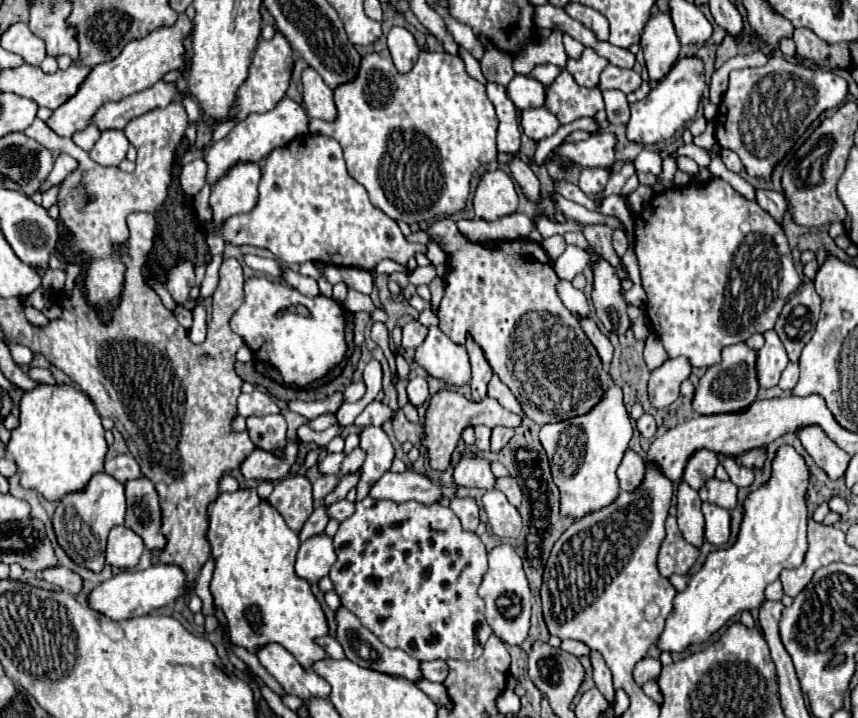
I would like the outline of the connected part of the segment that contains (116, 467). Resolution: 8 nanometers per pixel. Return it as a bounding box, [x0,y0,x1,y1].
[105,453,141,483]

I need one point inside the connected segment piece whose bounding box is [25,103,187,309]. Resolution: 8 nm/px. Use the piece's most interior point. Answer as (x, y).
(94, 202)

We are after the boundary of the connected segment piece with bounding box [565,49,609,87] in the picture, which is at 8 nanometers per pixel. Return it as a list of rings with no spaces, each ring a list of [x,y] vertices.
[[[589,49],[589,57],[585,57],[585,55],[587,55],[587,51],[579,59],[567,59],[565,69],[577,79],[579,85],[597,87],[599,75],[609,65],[609,61],[601,55],[597,55],[593,49]]]

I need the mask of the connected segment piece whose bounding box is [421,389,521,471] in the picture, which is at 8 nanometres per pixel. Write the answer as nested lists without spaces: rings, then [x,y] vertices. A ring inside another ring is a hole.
[[[443,389],[439,393],[433,393],[427,401],[427,411],[425,411],[425,423],[423,423],[423,439],[421,445],[427,449],[429,455],[429,465],[435,471],[447,471],[451,465],[451,455],[461,439],[461,431],[465,427],[477,427],[477,425],[485,425],[485,427],[497,427],[497,425],[505,425],[505,427],[517,427],[517,423],[521,423],[519,415],[513,415],[509,411],[505,411],[497,399],[493,397],[485,397],[481,401],[471,401],[465,399],[461,393],[457,391],[449,391]]]

